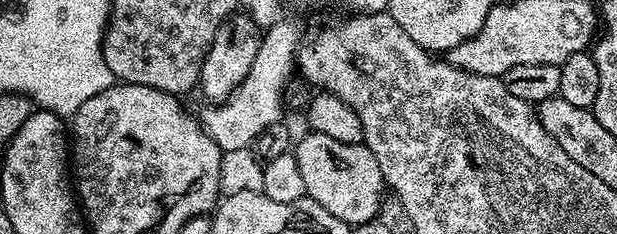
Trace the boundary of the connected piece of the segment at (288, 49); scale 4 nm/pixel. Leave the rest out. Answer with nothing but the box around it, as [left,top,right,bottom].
[199,19,302,151]

